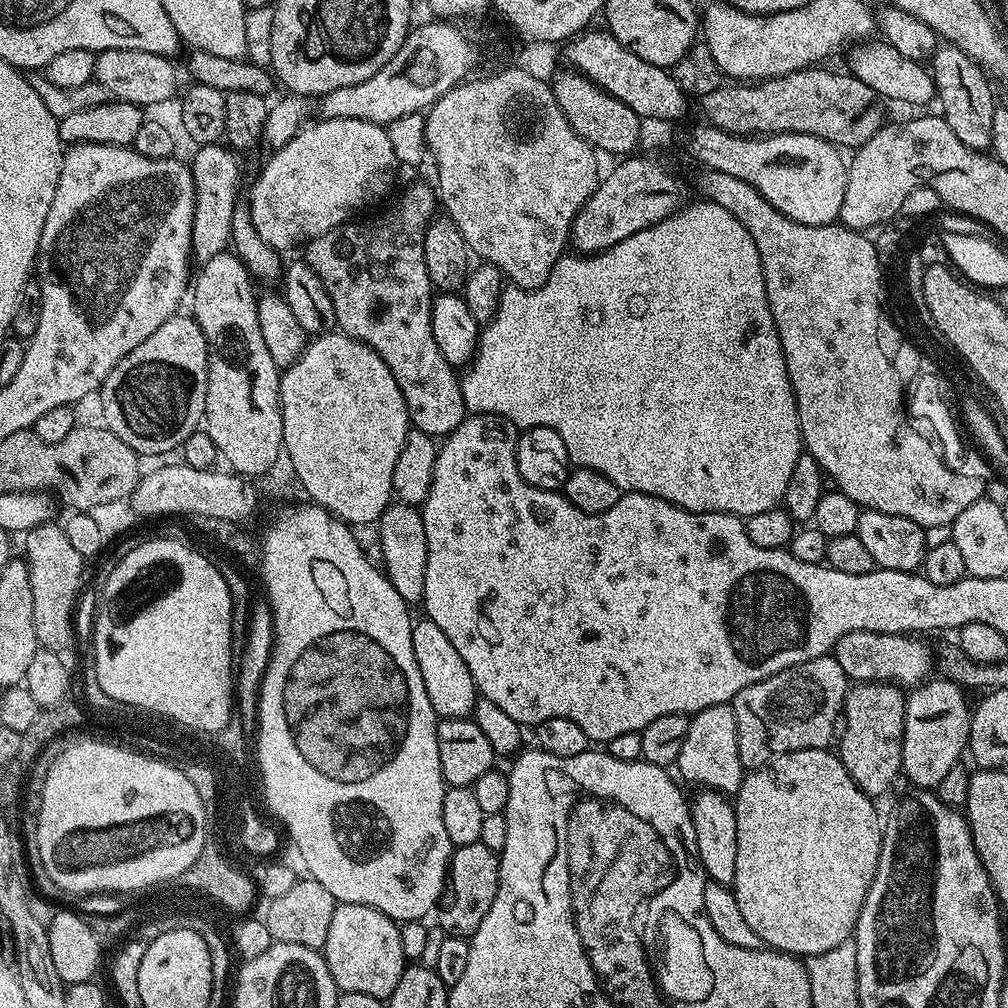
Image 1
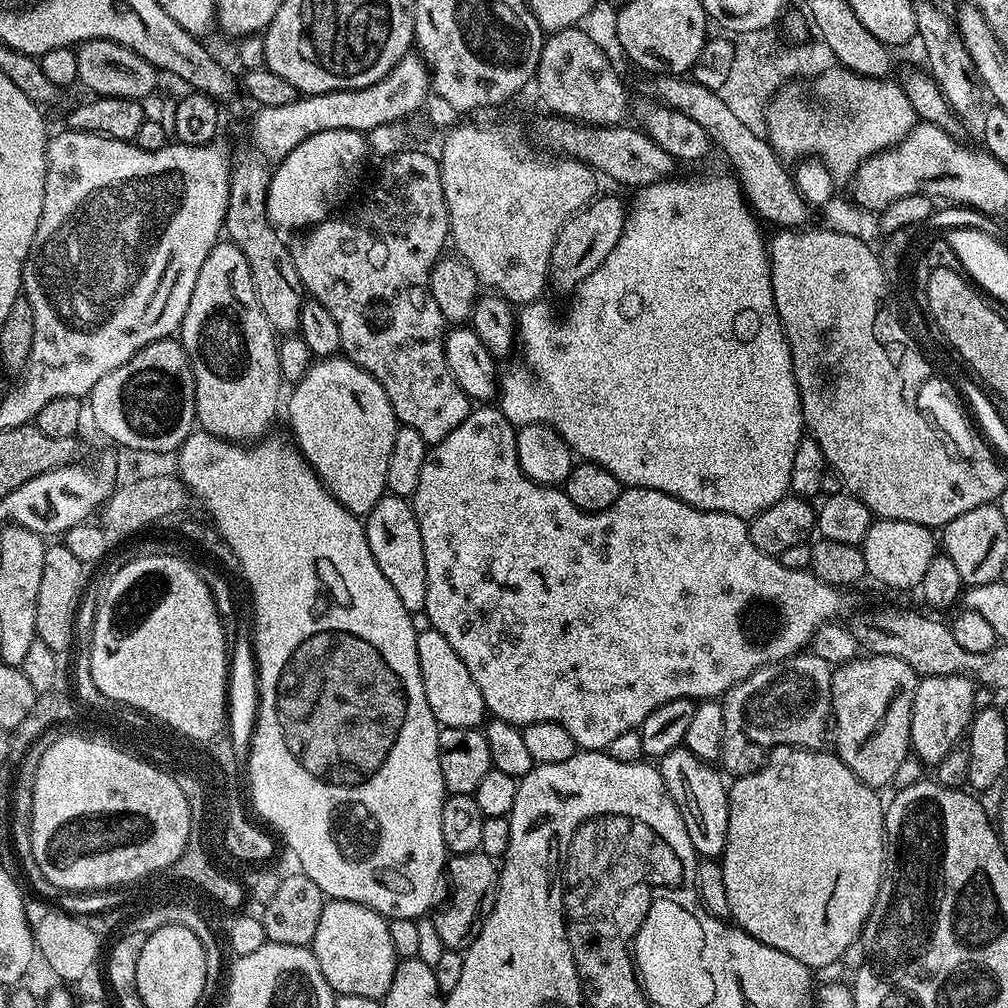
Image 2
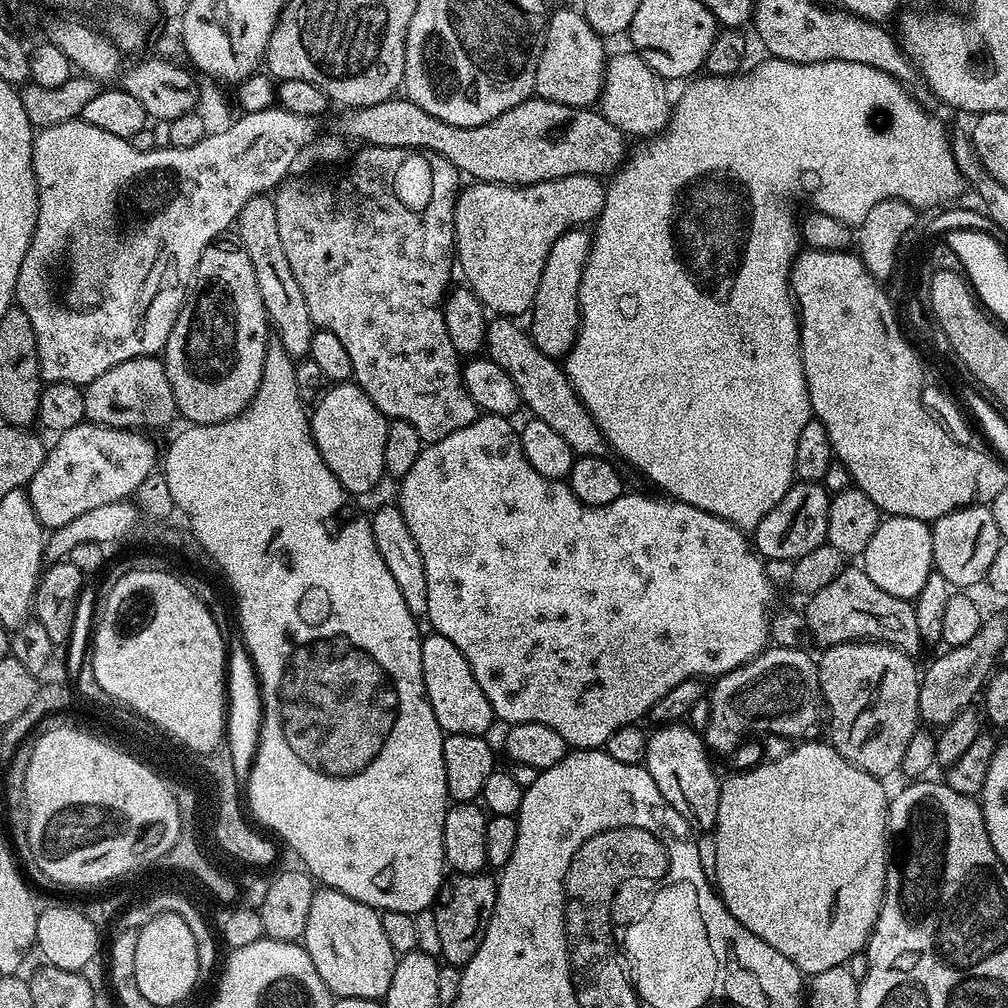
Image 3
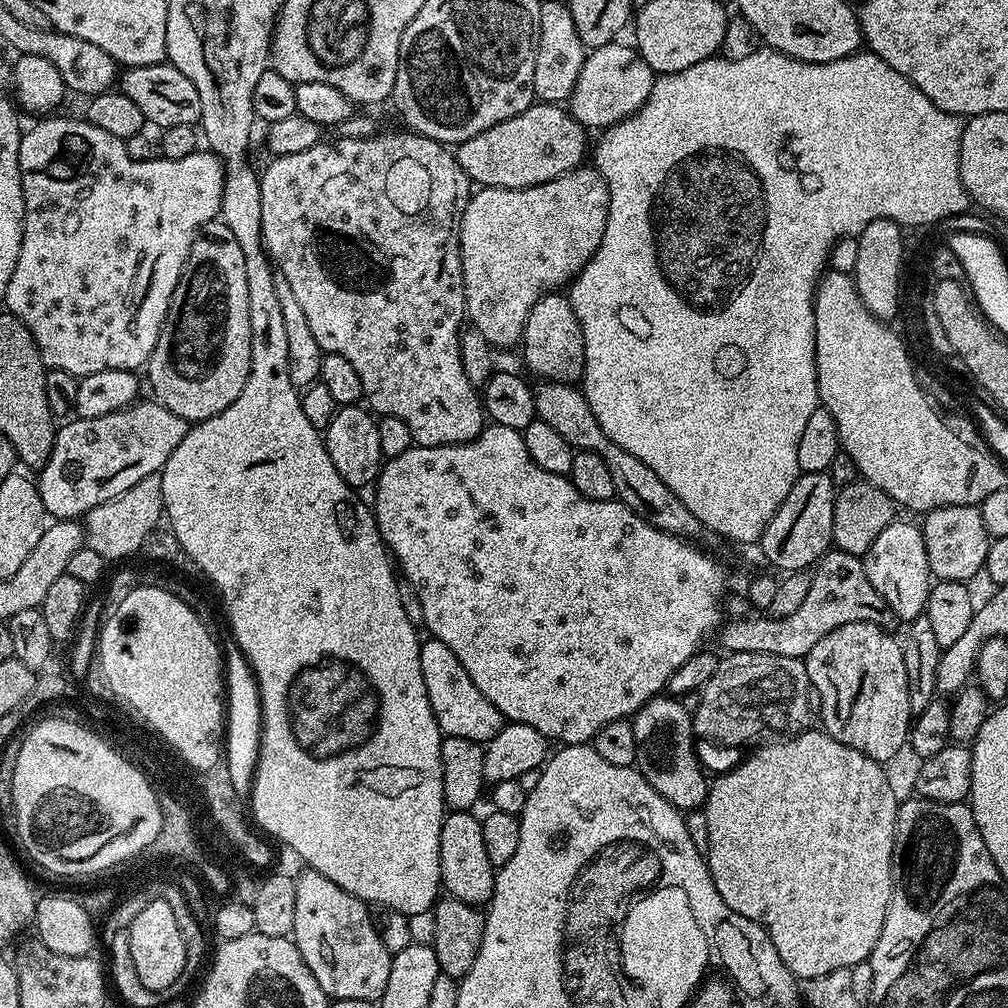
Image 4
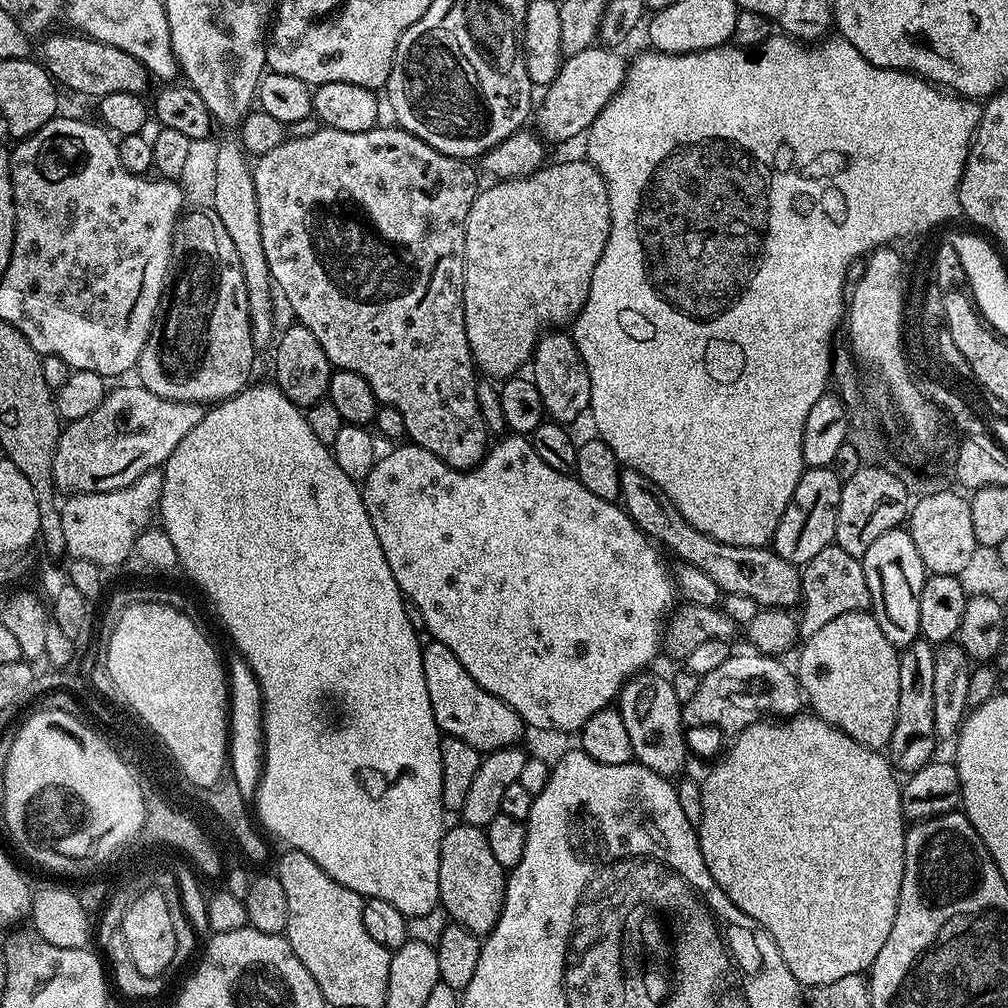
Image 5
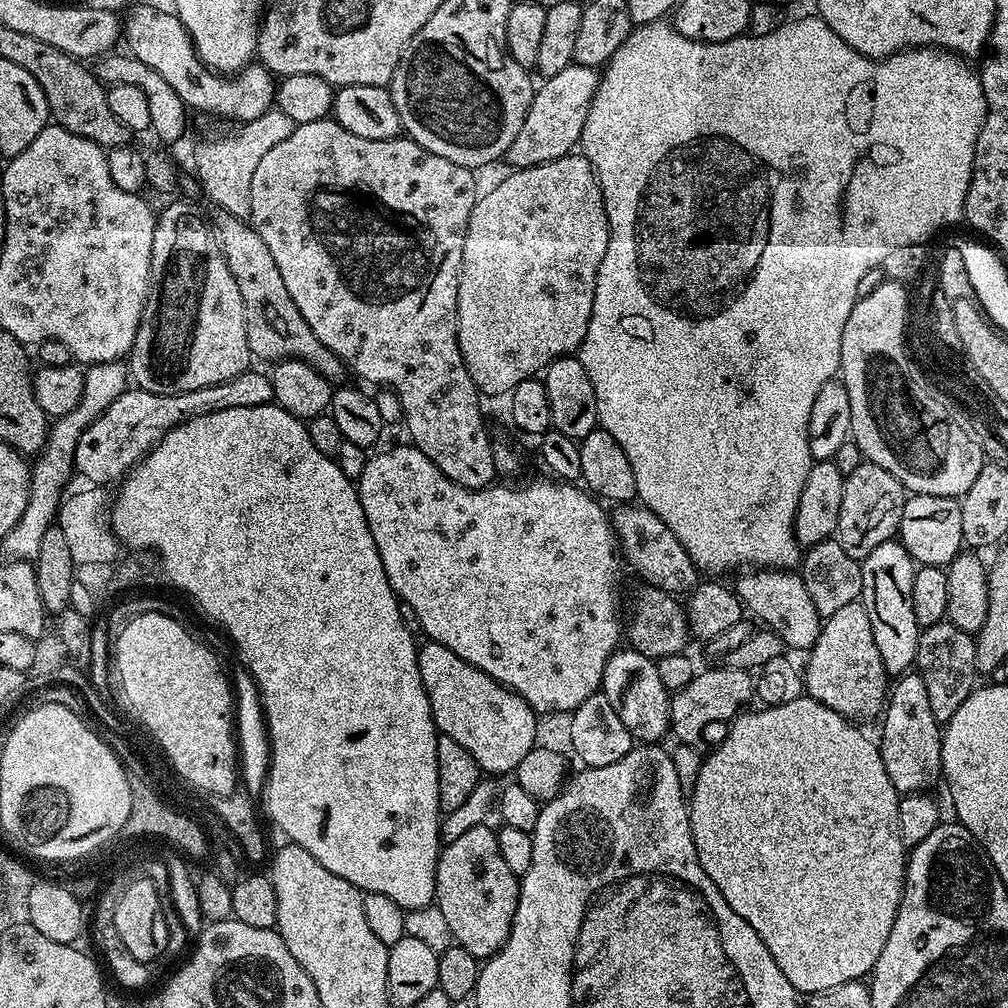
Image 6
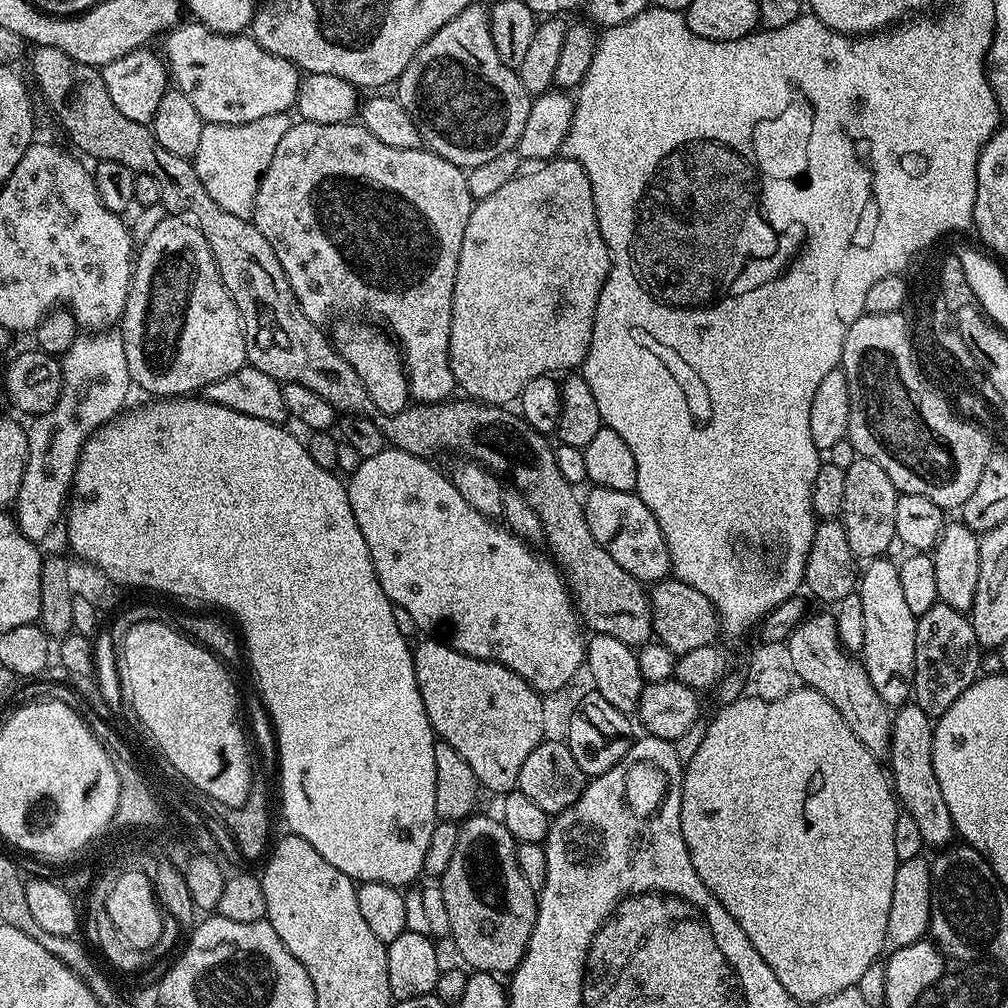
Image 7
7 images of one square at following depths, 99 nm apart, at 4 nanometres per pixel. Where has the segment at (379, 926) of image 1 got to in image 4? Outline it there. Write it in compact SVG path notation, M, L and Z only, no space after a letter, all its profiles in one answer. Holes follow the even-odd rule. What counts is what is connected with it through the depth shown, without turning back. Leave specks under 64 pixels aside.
M304 870L295 881L291 939L310 966L310 974L318 978L318 986L332 1000L379 1002L386 990L386 978L390 978L392 953L382 946L382 938L374 930L369 905L311 870Z

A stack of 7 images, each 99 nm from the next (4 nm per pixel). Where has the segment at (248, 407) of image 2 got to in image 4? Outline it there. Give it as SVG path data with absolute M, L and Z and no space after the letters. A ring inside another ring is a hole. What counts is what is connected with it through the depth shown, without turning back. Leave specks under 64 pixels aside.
M222 222L204 225L190 246L190 254L184 263L178 286L172 295L168 313L158 342L146 365L148 380L152 383L151 395L166 410L178 414L178 418L199 422L222 414L242 394L246 378L250 374L250 297L246 284L246 258L239 248L234 234Z

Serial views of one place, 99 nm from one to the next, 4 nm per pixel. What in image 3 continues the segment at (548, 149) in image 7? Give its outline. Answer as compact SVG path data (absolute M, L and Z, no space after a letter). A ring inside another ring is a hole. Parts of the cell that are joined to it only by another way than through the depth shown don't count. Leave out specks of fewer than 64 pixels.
M631 50L620 52L607 61L604 69L604 85L600 91L598 110L618 130L629 137L651 138L660 135L668 127L672 116L673 101L668 101L668 88L663 76L653 72L641 56Z

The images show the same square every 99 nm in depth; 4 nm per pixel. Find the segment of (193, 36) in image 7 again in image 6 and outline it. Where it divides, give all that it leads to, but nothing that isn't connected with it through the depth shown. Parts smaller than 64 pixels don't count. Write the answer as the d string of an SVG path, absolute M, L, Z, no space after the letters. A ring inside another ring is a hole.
M148 4L138 5L128 17L123 17L122 40L128 43L127 51L131 56L138 58L138 62L146 62L150 70L158 70L158 74L166 78L189 109L198 108L199 113L212 118L225 116L228 120L243 122L258 118L273 107L278 87L273 73L259 62L253 62L232 75L213 72L200 60L186 26L182 26L175 11L163 12Z

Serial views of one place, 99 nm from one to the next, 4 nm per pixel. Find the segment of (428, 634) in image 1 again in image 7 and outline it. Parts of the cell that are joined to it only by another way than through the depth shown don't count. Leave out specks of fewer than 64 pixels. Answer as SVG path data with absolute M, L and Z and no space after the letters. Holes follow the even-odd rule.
M424 638L420 645L415 645L412 661L414 662L414 674L418 682L418 690L422 694L422 706L426 706L426 714L432 723L432 731L436 733L439 739L446 741L450 746L454 746L454 750L458 750L458 754L462 754L462 758L466 758L470 770L474 770L474 774L478 778L481 789L488 791L489 788L490 791L497 792L497 794L513 791L519 782L519 771L523 762L529 757L530 752L544 740L541 693L535 692L522 677L514 674L514 670L510 670L493 660L479 660L473 656L462 654L458 650L454 650L449 644L443 643L436 638Z

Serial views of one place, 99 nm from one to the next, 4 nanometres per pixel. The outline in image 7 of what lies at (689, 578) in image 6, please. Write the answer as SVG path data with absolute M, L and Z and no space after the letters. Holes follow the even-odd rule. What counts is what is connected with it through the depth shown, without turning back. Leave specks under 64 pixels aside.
M594 486L590 490L583 501L584 517L598 544L610 553L618 566L640 583L653 584L667 579L672 568L669 547L665 544L657 519L640 496L635 492L610 490L606 487Z

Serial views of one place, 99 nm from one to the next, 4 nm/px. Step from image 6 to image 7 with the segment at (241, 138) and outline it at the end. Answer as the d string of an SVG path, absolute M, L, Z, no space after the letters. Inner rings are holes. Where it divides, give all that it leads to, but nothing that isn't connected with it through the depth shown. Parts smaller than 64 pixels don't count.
M288 112L266 114L262 118L254 118L254 122L241 124L205 123L194 163L198 178L202 178L202 186L206 186L206 194L210 194L222 210L230 210L230 214L238 214L238 218L243 220L249 219L266 166L270 166L270 158L274 158L278 142L282 142L286 130L290 130L293 123Z

